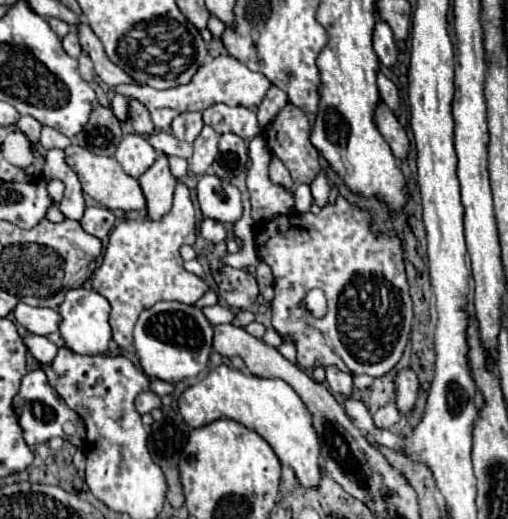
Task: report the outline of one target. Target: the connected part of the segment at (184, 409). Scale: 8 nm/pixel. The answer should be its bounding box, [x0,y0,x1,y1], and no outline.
[179,365,319,487]

